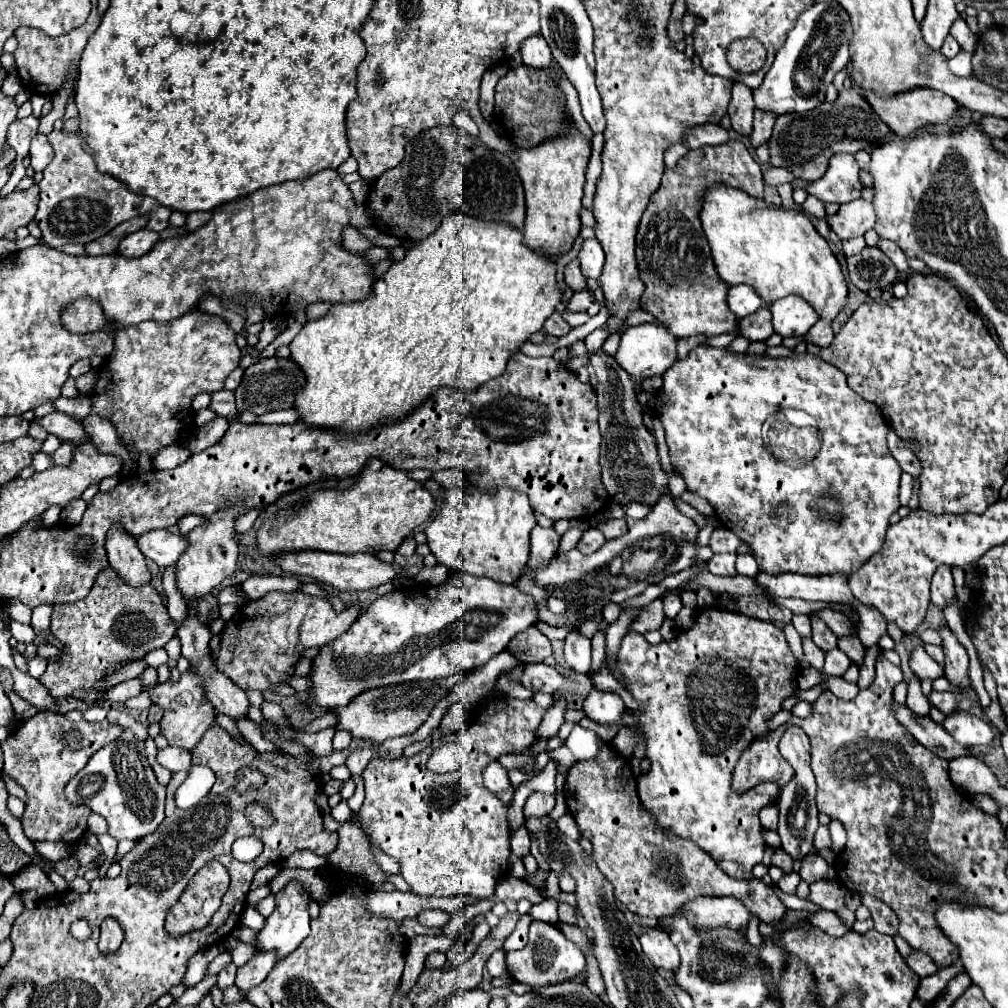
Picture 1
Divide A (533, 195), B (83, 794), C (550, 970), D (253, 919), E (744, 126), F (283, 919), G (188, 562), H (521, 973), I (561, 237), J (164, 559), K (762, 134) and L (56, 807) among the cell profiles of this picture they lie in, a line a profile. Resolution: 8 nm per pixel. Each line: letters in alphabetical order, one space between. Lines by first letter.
A I
B
C H
D
E
F
G
J
K
L

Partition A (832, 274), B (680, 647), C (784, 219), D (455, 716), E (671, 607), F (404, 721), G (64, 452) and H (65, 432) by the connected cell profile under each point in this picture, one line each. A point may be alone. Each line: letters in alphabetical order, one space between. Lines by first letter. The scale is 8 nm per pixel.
A C
B
D
E
F
G
H

